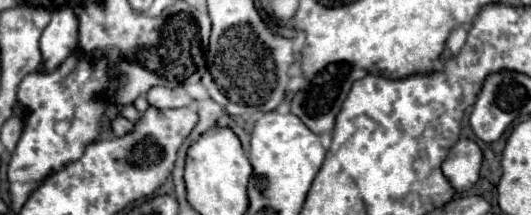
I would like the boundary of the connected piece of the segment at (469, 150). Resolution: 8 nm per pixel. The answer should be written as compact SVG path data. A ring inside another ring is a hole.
M460 139L454 145L454 149L450 149L450 155L446 157L442 171L446 173L454 189L458 193L464 193L478 181L480 163L482 163L480 147L470 139Z

